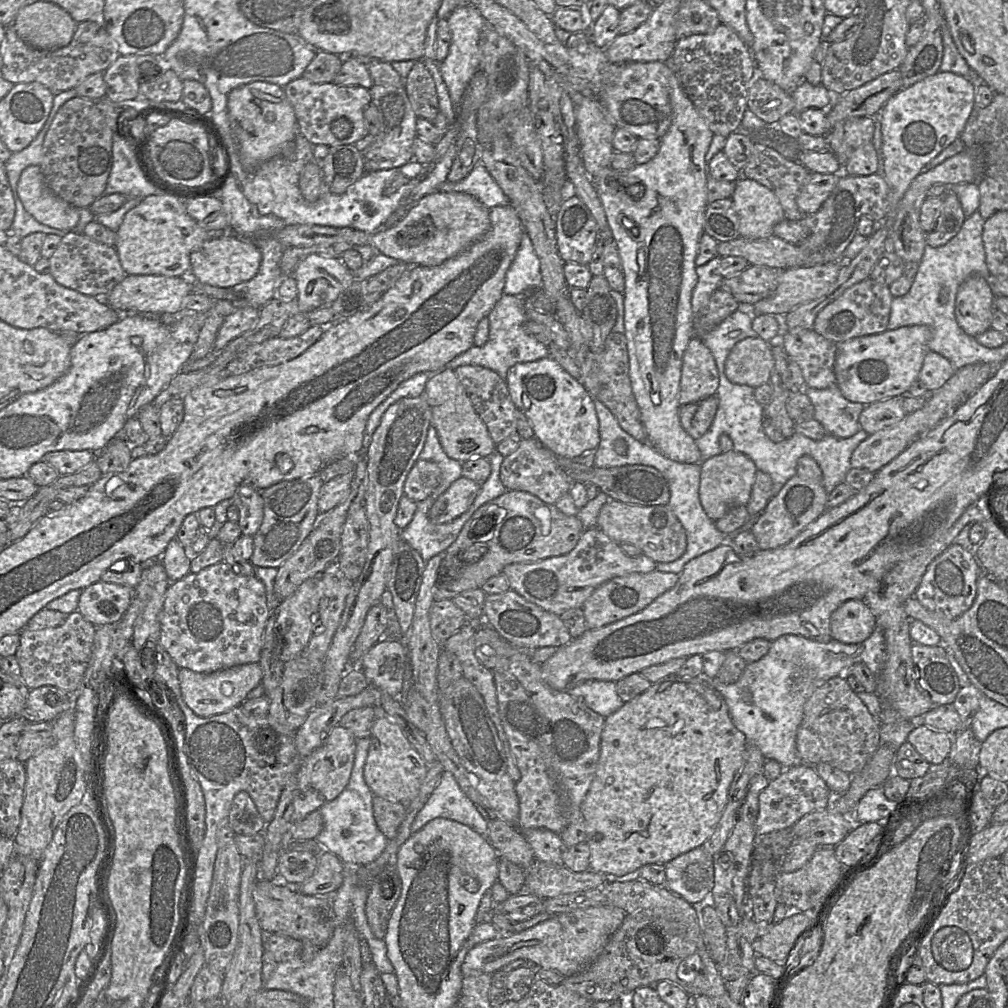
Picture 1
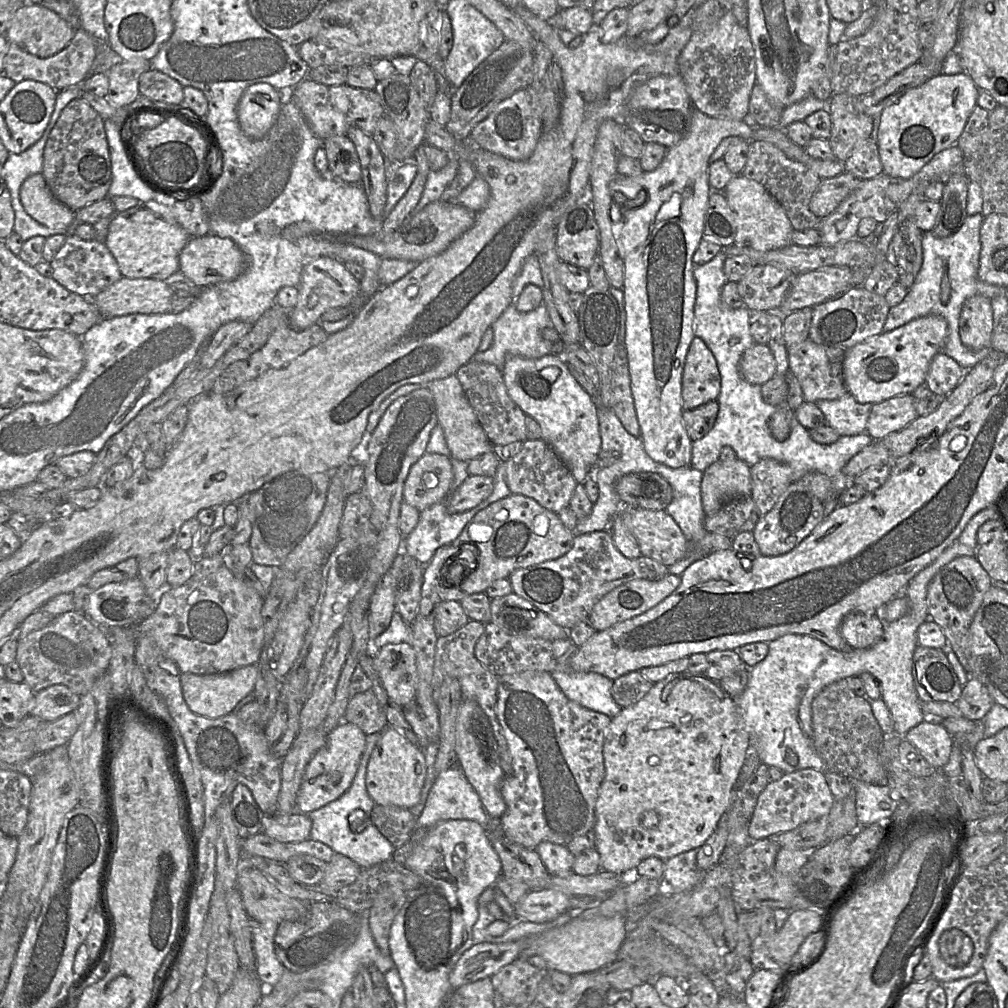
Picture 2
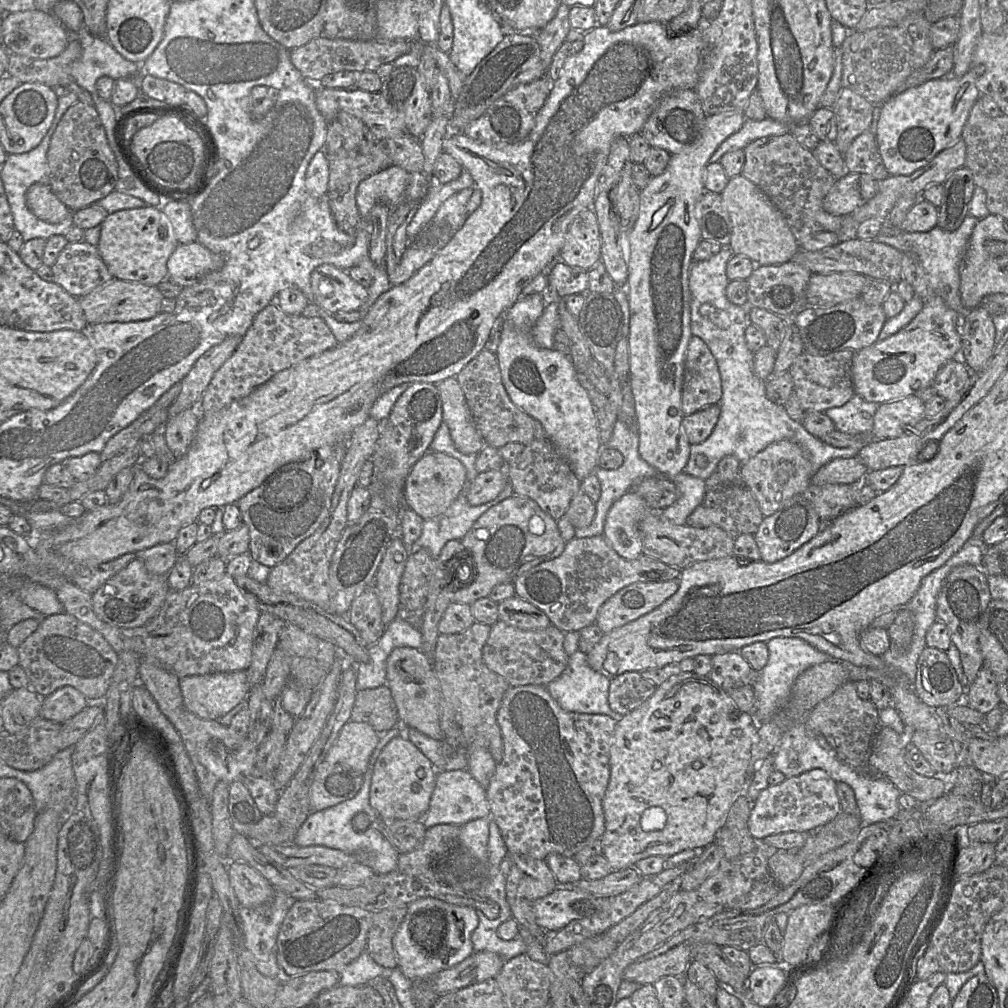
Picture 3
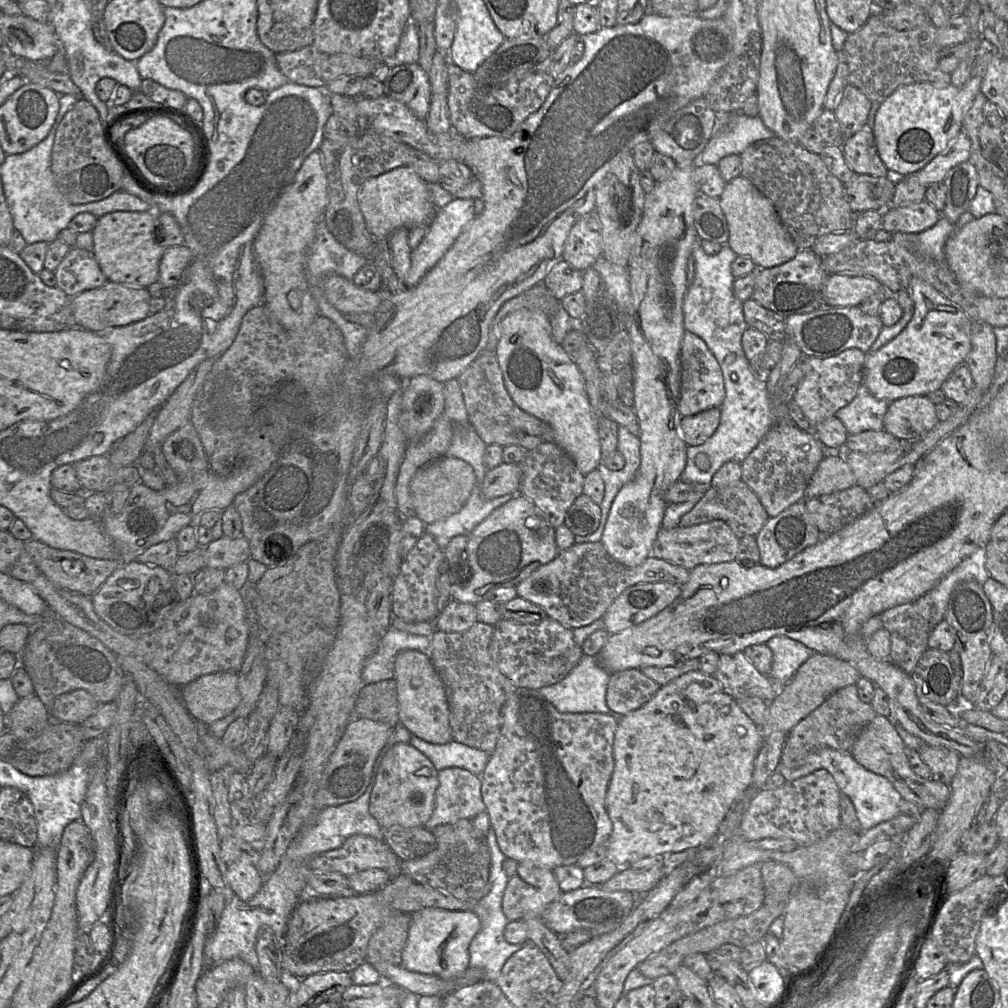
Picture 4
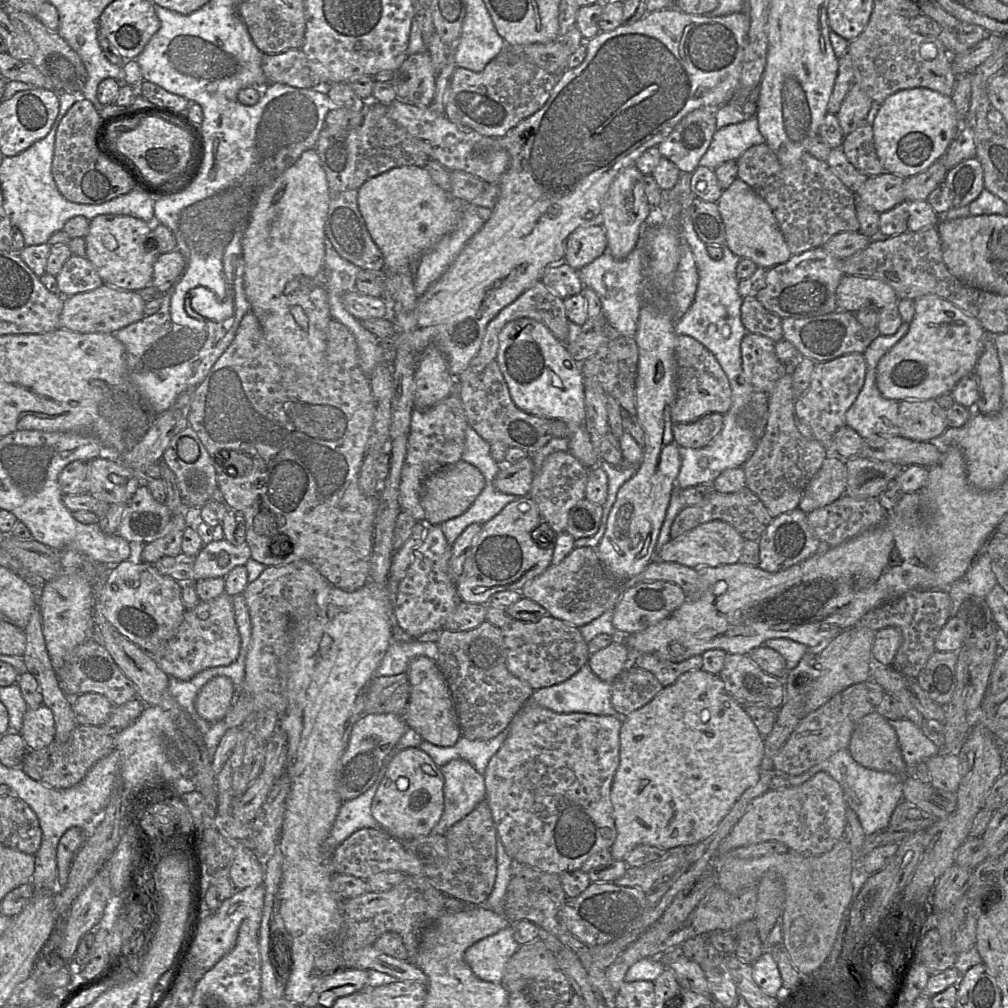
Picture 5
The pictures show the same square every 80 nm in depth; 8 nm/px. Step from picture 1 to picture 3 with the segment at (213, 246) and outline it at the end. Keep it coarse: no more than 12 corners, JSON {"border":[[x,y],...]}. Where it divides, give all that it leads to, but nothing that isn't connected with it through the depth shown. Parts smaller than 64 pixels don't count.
{"border":[[197,241],[179,244],[167,261],[168,279],[182,287],[224,265]]}

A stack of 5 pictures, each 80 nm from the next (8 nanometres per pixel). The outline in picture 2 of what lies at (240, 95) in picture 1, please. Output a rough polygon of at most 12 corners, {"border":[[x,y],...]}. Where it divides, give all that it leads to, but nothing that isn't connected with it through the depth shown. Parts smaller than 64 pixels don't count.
{"border":[[249,86],[237,106],[243,133],[263,138],[275,124],[283,93]]}

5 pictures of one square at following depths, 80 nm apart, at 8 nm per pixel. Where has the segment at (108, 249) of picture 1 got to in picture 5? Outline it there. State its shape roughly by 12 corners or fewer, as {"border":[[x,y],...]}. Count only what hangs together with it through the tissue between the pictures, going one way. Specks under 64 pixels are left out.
{"border":[[74,254],[56,279],[63,297],[104,284],[90,260]]}

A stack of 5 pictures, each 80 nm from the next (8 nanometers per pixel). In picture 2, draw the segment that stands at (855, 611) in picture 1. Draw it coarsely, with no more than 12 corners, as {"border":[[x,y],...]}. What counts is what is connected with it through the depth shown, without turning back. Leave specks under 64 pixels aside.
{"border":[[850,613],[840,632],[852,648],[869,648],[884,635],[876,614]]}

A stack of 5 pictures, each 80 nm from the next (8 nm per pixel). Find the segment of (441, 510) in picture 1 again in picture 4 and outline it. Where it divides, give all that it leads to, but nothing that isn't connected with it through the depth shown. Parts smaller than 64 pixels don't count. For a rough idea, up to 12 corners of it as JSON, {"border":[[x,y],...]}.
{"border":[[502,463],[486,472],[486,499],[519,494],[519,464]]}

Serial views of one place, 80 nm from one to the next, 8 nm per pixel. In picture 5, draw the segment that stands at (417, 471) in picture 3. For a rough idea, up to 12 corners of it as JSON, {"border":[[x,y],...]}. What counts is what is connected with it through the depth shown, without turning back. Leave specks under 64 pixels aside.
{"border":[[463,460],[433,473],[420,498],[427,524],[462,515],[485,483]]}

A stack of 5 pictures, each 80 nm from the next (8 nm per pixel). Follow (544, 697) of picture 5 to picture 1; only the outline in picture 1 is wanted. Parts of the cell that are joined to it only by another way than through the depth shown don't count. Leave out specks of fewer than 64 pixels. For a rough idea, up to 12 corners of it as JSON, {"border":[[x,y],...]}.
{"border":[[585,681],[567,693],[604,718],[624,704],[616,682]]}

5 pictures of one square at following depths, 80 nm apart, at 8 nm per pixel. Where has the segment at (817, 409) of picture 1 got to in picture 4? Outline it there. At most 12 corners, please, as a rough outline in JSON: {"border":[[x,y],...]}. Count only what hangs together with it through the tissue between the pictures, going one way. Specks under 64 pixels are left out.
{"border":[[864,383],[835,413],[849,434],[884,430],[890,402]]}

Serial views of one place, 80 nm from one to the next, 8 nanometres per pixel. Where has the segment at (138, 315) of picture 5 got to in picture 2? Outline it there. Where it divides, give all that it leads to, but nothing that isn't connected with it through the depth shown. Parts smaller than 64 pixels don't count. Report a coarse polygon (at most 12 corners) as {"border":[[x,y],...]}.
{"border":[[122,277],[91,298],[102,318],[171,313],[166,281]]}

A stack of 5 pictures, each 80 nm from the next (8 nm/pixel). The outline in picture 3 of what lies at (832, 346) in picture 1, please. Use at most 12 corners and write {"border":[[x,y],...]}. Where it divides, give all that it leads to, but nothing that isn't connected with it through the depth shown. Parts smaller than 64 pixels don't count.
{"border":[[853,350],[803,352],[789,369],[804,411],[854,395]]}

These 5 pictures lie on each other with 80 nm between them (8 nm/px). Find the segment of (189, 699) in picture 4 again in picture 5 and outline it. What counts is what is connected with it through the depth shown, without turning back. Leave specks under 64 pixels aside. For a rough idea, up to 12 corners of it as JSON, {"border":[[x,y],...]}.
{"border":[[225,676],[198,692],[195,709],[211,722],[223,720],[235,688]]}

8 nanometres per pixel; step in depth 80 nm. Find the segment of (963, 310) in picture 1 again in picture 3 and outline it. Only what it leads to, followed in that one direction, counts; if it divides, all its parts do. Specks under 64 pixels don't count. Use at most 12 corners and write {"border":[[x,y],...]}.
{"border":[[983,306],[967,310],[960,336],[965,364],[982,370],[995,348]]}

